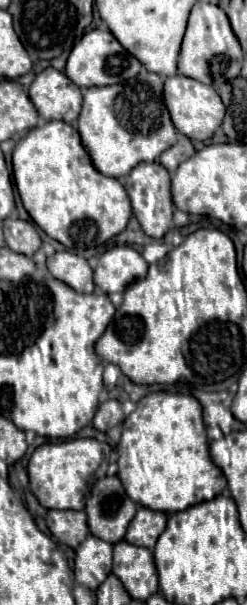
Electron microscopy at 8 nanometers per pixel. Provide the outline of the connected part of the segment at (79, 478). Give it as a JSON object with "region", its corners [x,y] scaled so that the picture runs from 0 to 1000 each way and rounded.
{"region":[[[300,724],[259,731],[194,731],[138,744],[113,764],[121,810],[178,840],[340,843],[356,797],[413,767],[413,734],[381,724]]]}

